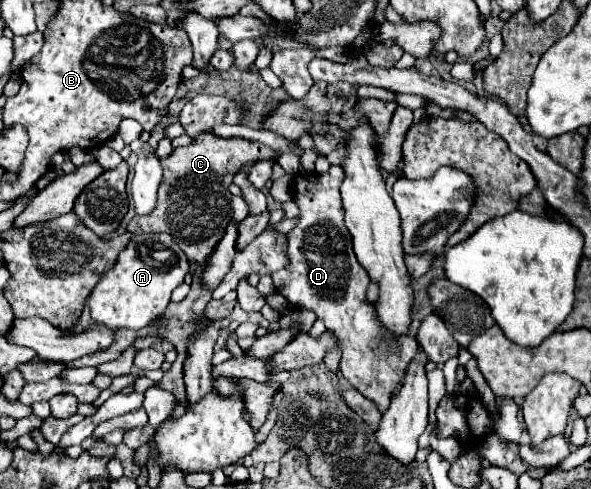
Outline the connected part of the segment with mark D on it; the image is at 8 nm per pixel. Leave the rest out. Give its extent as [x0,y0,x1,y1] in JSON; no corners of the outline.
[272,167,418,414]

